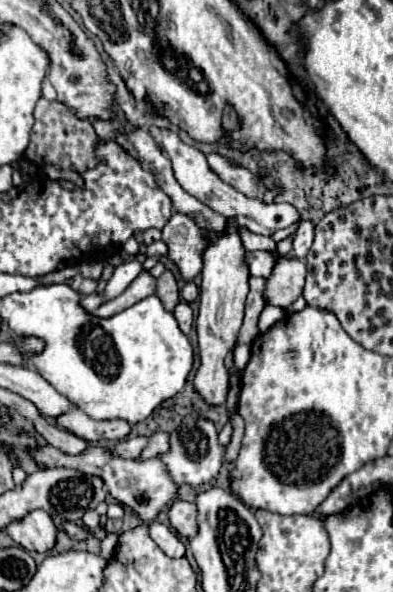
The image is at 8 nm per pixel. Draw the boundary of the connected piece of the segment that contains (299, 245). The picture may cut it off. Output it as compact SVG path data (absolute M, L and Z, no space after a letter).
M301 221L295 231L295 239L293 239L293 255L299 261L305 261L305 255L307 255L311 243L313 243L313 223Z

